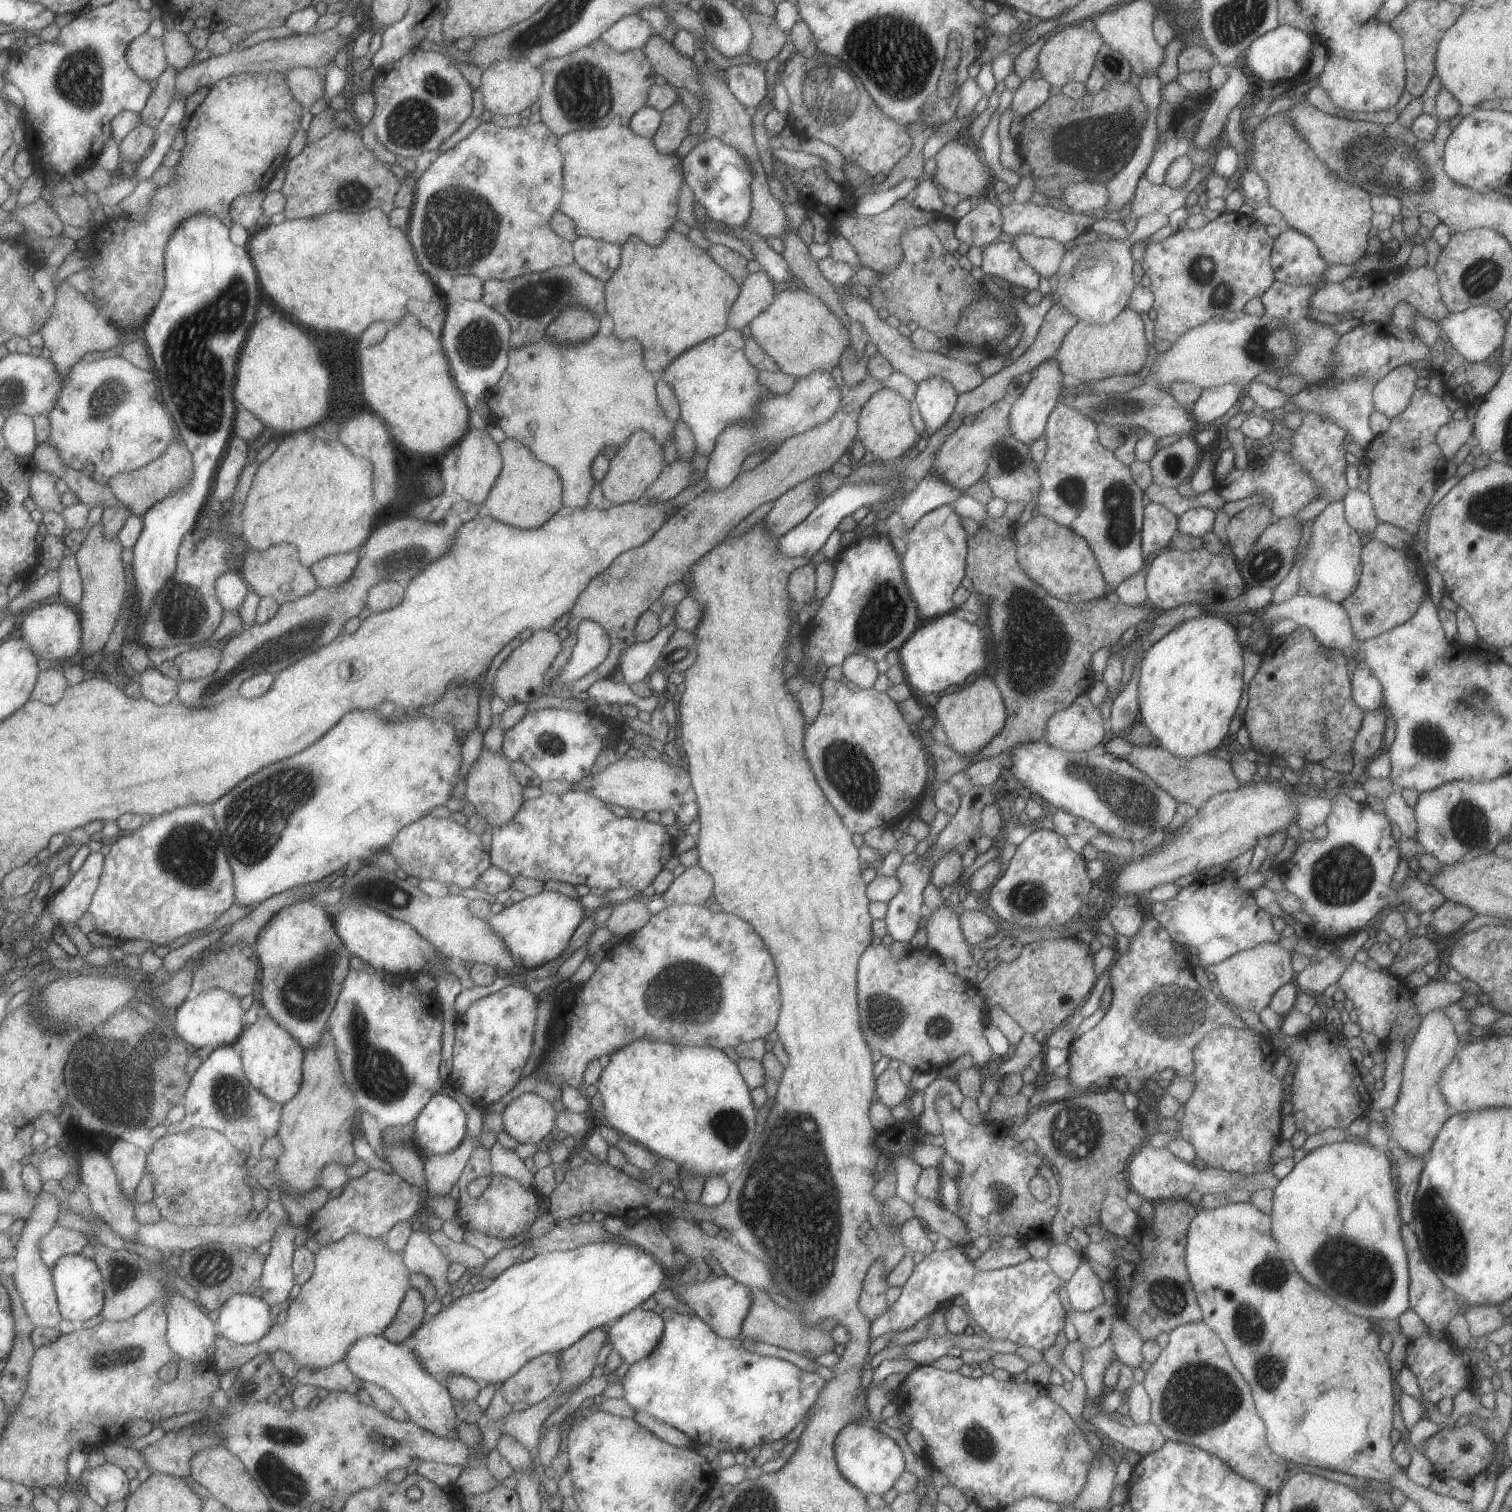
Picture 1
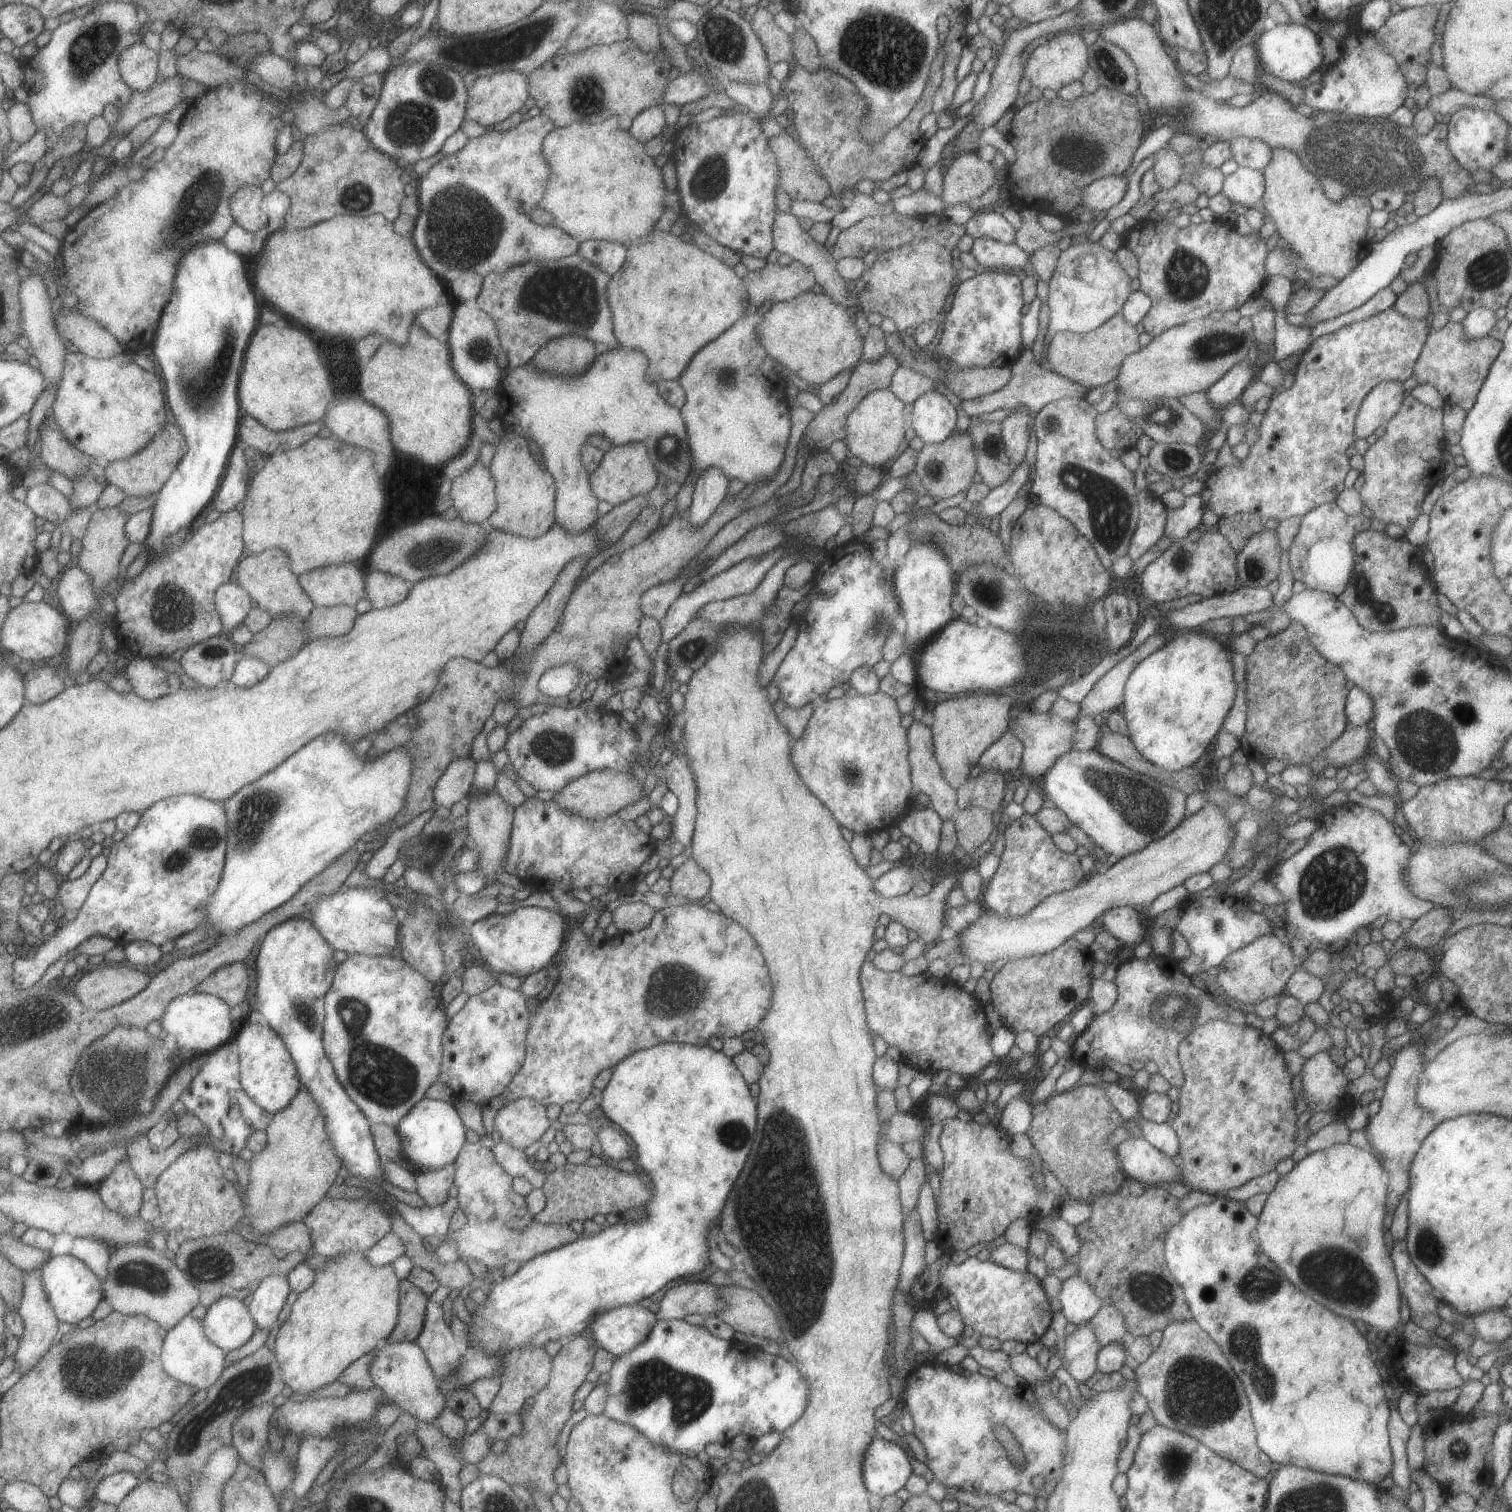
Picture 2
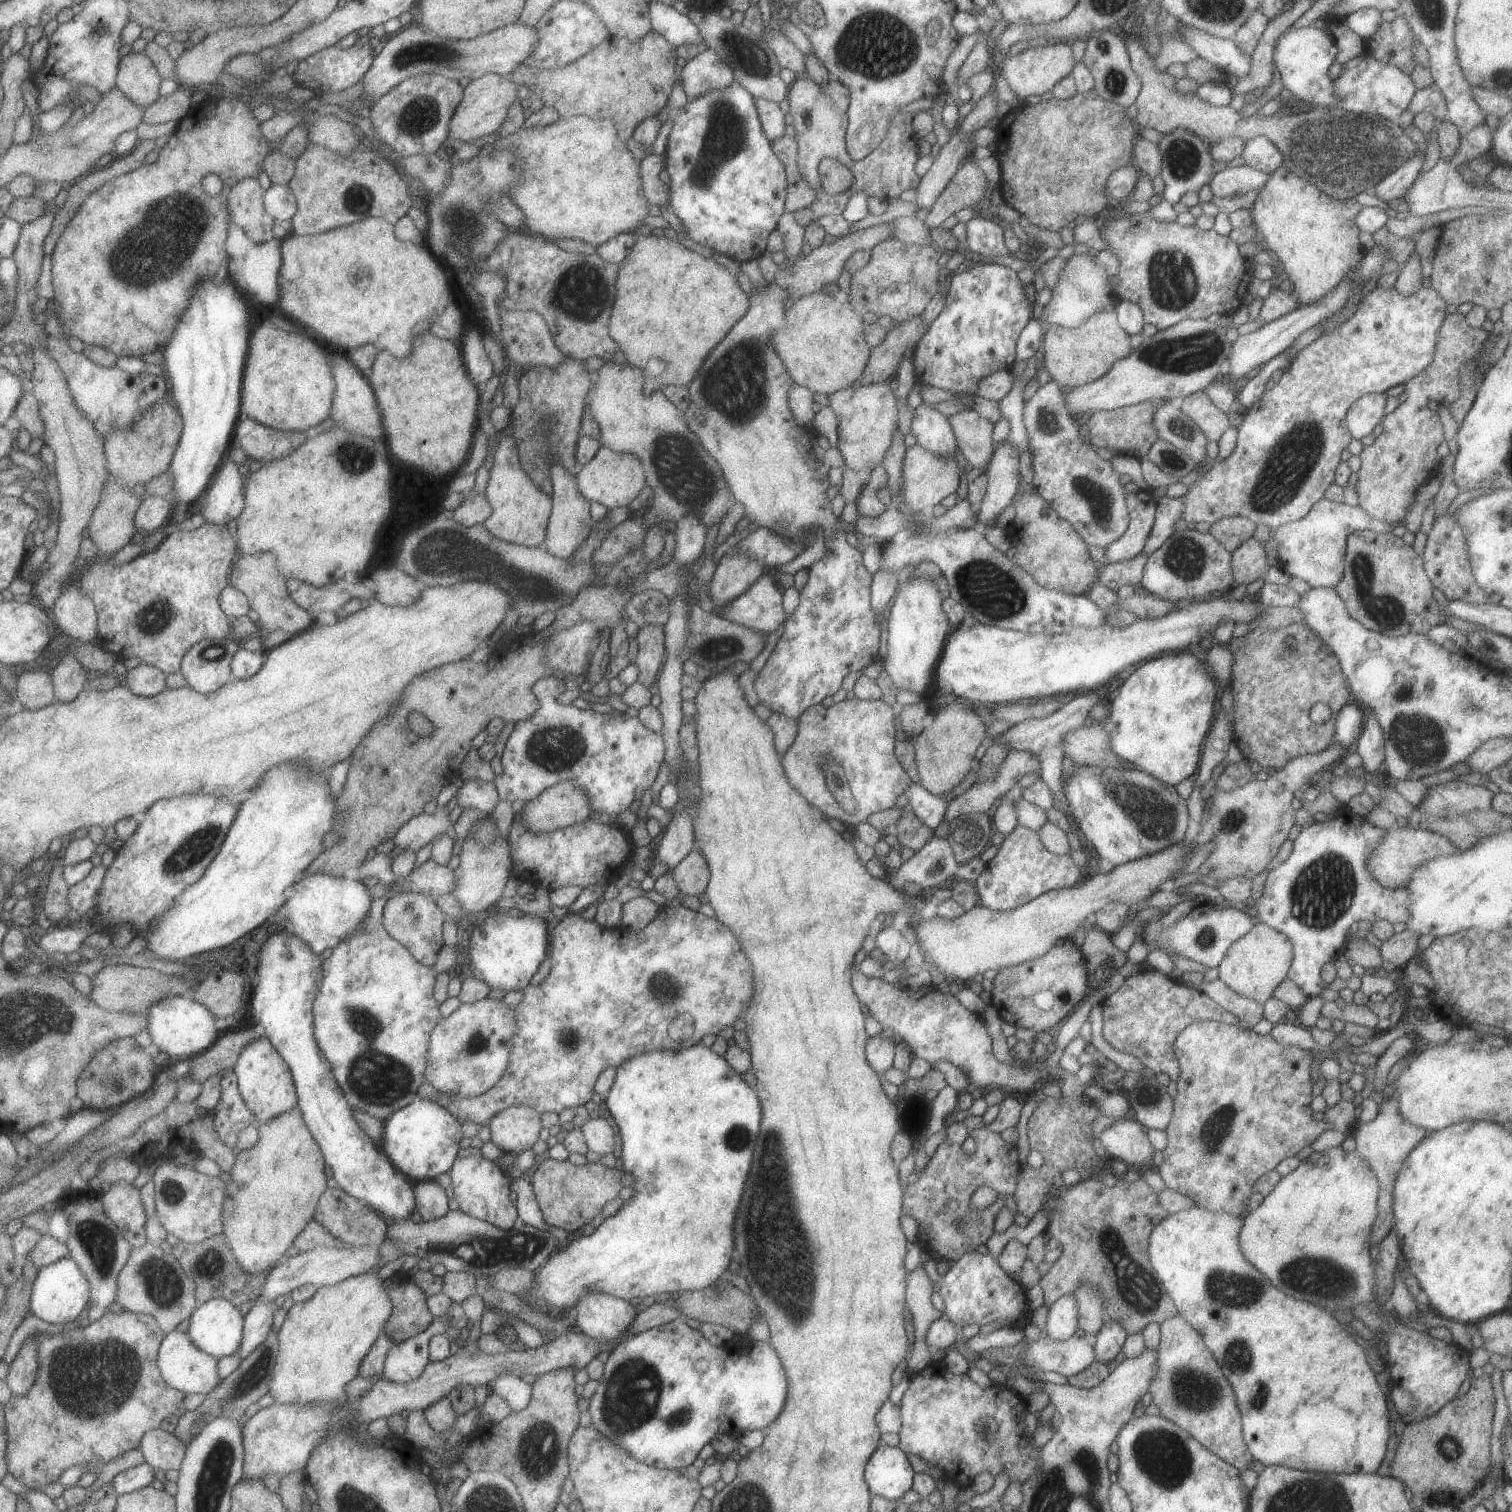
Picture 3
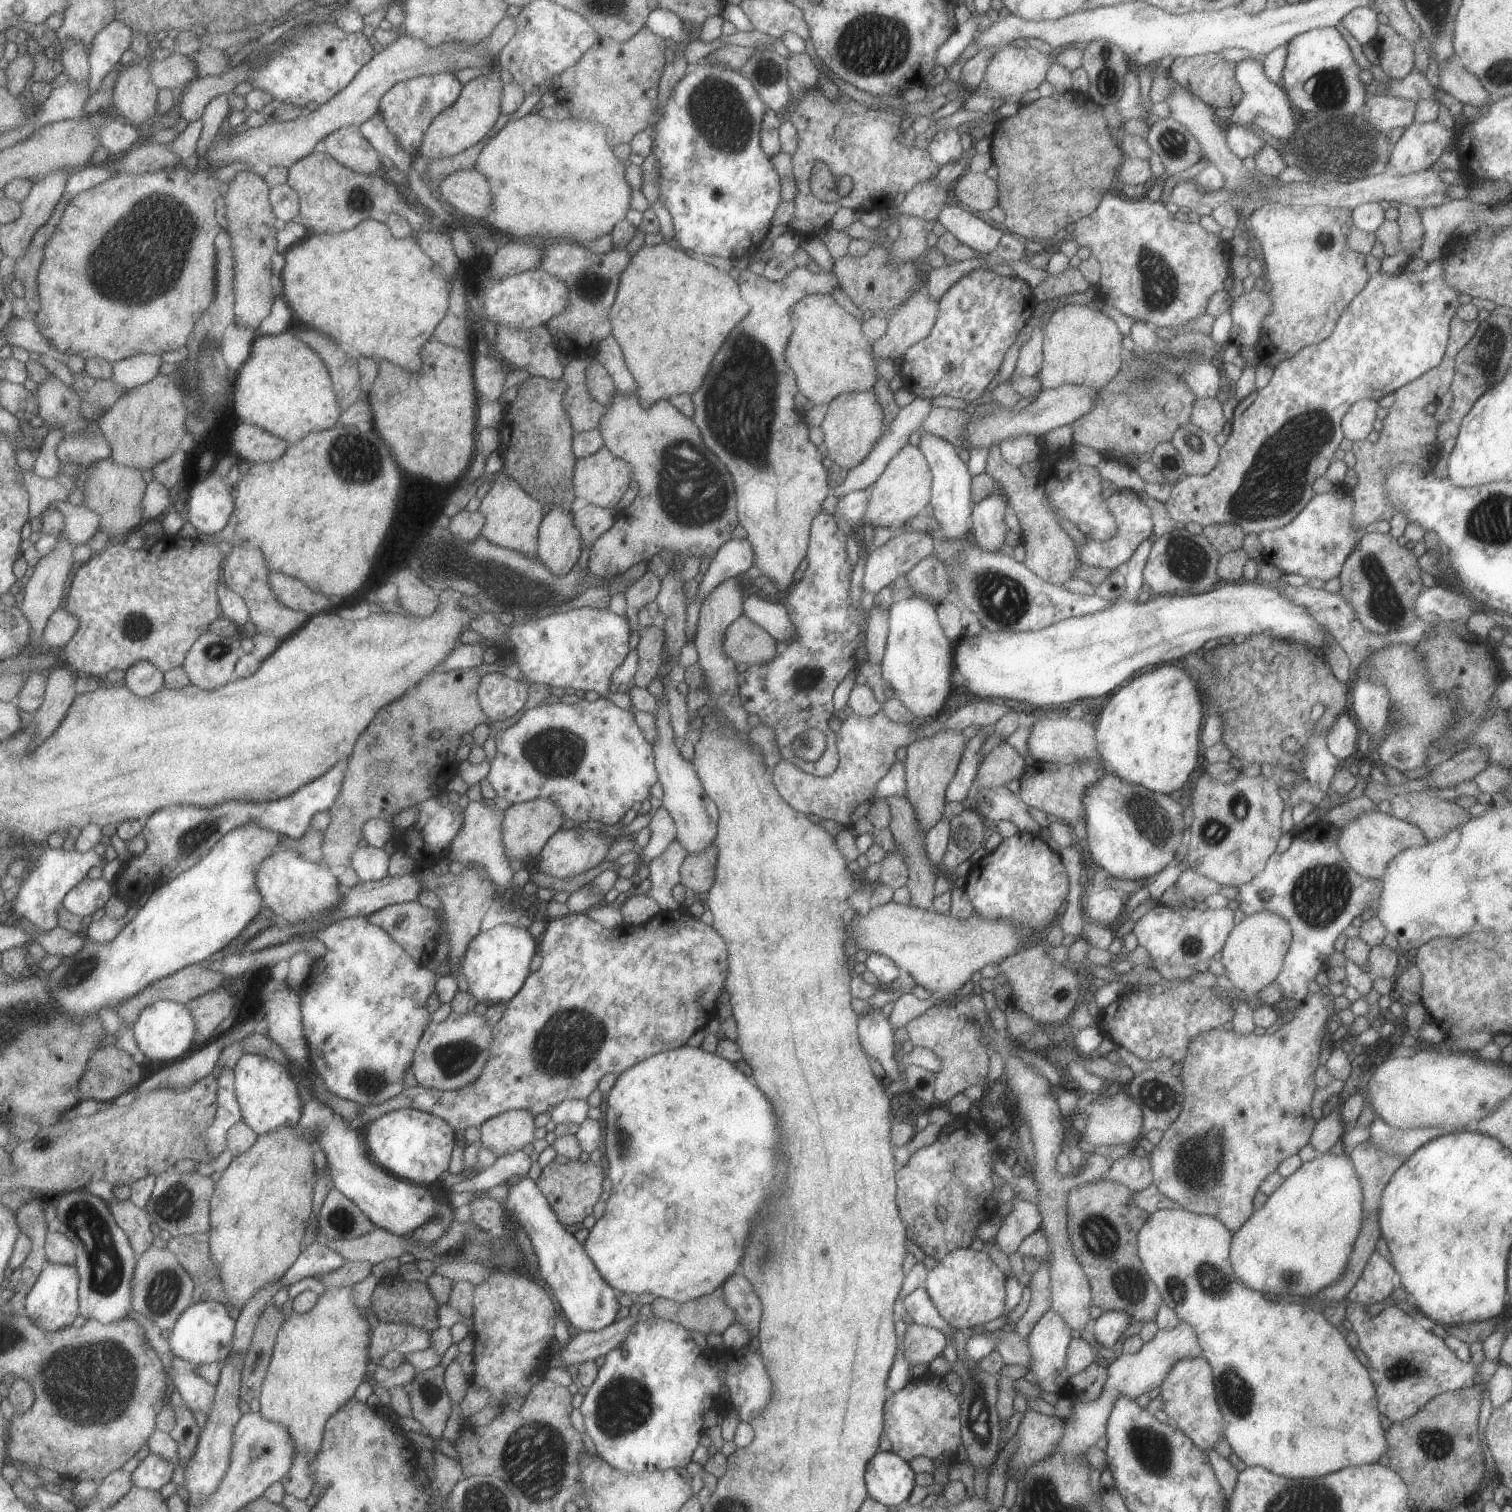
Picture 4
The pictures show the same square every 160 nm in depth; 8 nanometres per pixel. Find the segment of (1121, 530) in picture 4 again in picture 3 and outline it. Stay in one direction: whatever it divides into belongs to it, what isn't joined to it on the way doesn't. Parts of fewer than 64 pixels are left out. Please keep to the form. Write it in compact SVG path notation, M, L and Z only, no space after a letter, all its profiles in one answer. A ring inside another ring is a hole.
M1139 489L1125 495L1129 522L1125 532L1112 542L1105 550L1095 553L1097 562L1102 565L1103 560L1109 563L1126 561L1143 552L1154 523L1156 500L1151 491Z

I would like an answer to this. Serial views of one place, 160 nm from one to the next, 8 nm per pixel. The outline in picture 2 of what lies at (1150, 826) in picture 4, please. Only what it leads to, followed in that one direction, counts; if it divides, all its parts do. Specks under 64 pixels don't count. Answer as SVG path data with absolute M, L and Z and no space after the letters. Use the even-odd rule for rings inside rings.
M1095 749L1079 752L1072 750L1061 754L1036 785L1070 824L1081 830L1105 854L1114 855L1118 859L1140 852L1147 844L1160 840L1185 818L1186 795L1183 790L1163 786L1157 780L1105 758Z

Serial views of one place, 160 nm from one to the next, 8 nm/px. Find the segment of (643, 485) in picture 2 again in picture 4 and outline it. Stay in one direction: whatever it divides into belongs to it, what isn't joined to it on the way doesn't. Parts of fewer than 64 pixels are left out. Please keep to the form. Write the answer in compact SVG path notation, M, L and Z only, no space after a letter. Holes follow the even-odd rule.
M602 447L591 456L576 460L572 473L574 496L614 510L630 479L631 468L627 462L613 457Z

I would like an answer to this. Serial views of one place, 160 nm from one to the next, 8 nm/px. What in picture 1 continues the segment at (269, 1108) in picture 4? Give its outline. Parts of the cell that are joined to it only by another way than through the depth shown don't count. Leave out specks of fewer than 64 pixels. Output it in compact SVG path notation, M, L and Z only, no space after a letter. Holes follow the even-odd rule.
M267 1014L257 1018L255 1024L242 1034L239 1043L247 1076L263 1094L282 1105L299 1094L304 1081L306 1052L291 1031Z

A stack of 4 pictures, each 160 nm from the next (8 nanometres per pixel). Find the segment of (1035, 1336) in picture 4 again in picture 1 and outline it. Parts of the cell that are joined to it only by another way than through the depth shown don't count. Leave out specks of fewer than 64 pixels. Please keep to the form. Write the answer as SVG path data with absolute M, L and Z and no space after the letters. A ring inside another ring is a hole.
M1083 1259L1071 1278L1064 1282L1066 1296L1073 1311L1087 1312L1104 1302L1101 1287L1093 1262Z

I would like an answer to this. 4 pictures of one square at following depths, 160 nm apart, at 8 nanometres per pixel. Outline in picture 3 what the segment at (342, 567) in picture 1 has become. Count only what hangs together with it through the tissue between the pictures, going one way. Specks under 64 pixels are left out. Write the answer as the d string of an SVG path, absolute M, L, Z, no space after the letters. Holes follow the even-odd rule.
M351 577L340 578L334 583L320 587L299 579L288 579L288 588L295 602L314 616L323 610L340 612L351 599L375 600L369 582Z

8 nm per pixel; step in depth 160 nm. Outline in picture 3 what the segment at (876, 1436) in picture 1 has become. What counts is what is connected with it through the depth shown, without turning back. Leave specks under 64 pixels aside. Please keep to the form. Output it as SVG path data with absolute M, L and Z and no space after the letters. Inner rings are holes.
M880 1443L871 1454L864 1469L864 1480L869 1488L869 1493L895 1502L911 1489L913 1476L914 1473L906 1455L898 1447L891 1448L883 1443Z

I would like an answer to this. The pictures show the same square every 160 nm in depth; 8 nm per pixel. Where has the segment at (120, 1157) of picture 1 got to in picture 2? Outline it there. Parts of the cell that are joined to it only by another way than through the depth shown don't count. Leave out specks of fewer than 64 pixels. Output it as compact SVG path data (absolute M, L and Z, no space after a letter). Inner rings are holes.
M127 1158L117 1164L113 1174L101 1184L98 1192L111 1212L117 1212L125 1218L133 1218L141 1214L144 1190L130 1159Z

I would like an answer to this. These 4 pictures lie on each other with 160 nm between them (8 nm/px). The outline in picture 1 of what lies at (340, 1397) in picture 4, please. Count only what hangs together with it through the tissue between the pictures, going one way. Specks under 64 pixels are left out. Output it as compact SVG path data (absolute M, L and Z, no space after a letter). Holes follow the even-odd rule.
M349 1233L337 1242L321 1247L316 1254L316 1269L313 1276L301 1286L300 1293L287 1310L288 1318L284 1323L275 1324L266 1337L256 1343L239 1344L229 1340L223 1333L216 1336L216 1354L213 1363L222 1378L222 1374L232 1368L243 1366L255 1355L270 1354L282 1350L291 1355L299 1370L303 1367L328 1367L344 1360L346 1350L360 1336L381 1335L386 1326L394 1320L405 1291L409 1288L410 1272L402 1261L402 1252L391 1252L383 1242L383 1237L369 1238L359 1233Z

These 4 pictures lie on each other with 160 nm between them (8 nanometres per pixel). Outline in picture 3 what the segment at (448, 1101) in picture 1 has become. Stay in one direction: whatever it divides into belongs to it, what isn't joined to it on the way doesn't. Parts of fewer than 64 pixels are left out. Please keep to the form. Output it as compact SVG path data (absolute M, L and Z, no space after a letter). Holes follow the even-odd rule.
M416 1097L384 1121L381 1150L412 1183L436 1179L449 1172L459 1150L461 1122L431 1099Z

